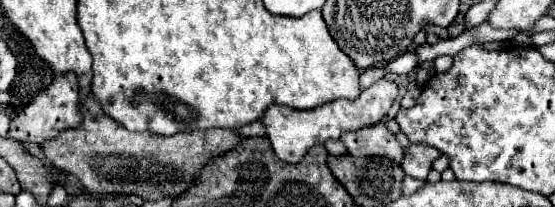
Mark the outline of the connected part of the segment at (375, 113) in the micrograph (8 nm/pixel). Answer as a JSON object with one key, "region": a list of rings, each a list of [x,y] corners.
{"region":[[[379,80],[373,86],[369,86],[367,90],[363,90],[355,100],[337,100],[337,102],[329,102],[329,104],[323,104],[323,106],[319,106],[315,110],[307,110],[307,112],[299,112],[299,110],[287,108],[287,106],[271,104],[265,110],[261,124],[267,130],[267,136],[271,140],[275,154],[283,162],[297,164],[311,146],[323,144],[329,138],[337,140],[347,130],[359,130],[363,126],[371,126],[371,124],[381,122],[381,118],[389,112],[395,98],[397,98],[397,84],[387,82],[387,80]]]}

